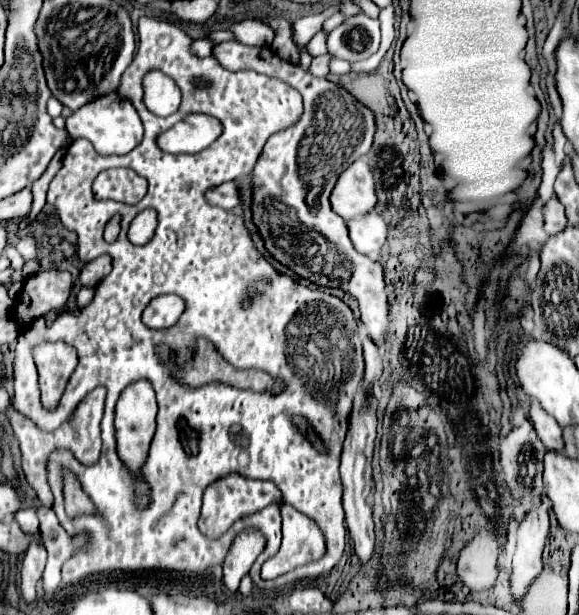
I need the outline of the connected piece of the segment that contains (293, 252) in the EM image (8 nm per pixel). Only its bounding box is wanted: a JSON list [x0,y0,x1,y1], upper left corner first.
[213,41,389,343]

